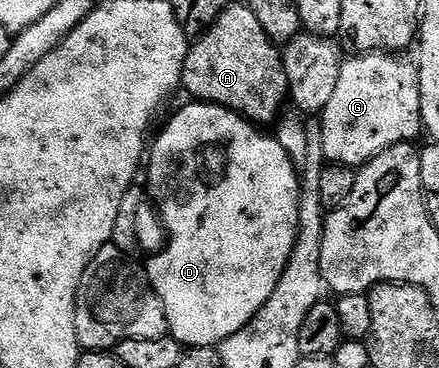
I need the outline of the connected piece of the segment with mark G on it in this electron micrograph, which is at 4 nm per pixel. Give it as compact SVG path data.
M371 51L357 53L354 59L346 58L341 64L339 81L335 81L335 93L321 111L321 136L326 160L339 165L360 169L370 163L379 153L397 143L413 143L417 134L422 134L421 121L421 76L416 62L401 59L400 54Z

